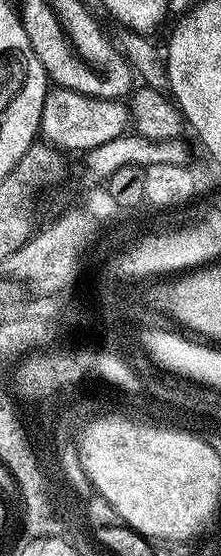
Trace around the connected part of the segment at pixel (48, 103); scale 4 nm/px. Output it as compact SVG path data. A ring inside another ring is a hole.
M60 87L50 88L43 103L40 140L58 151L88 151L99 147L99 143L107 143L107 139L115 139L126 132L131 121L131 113L126 106L124 109L121 105L124 104L120 100L104 101L98 97L88 97L79 91Z

